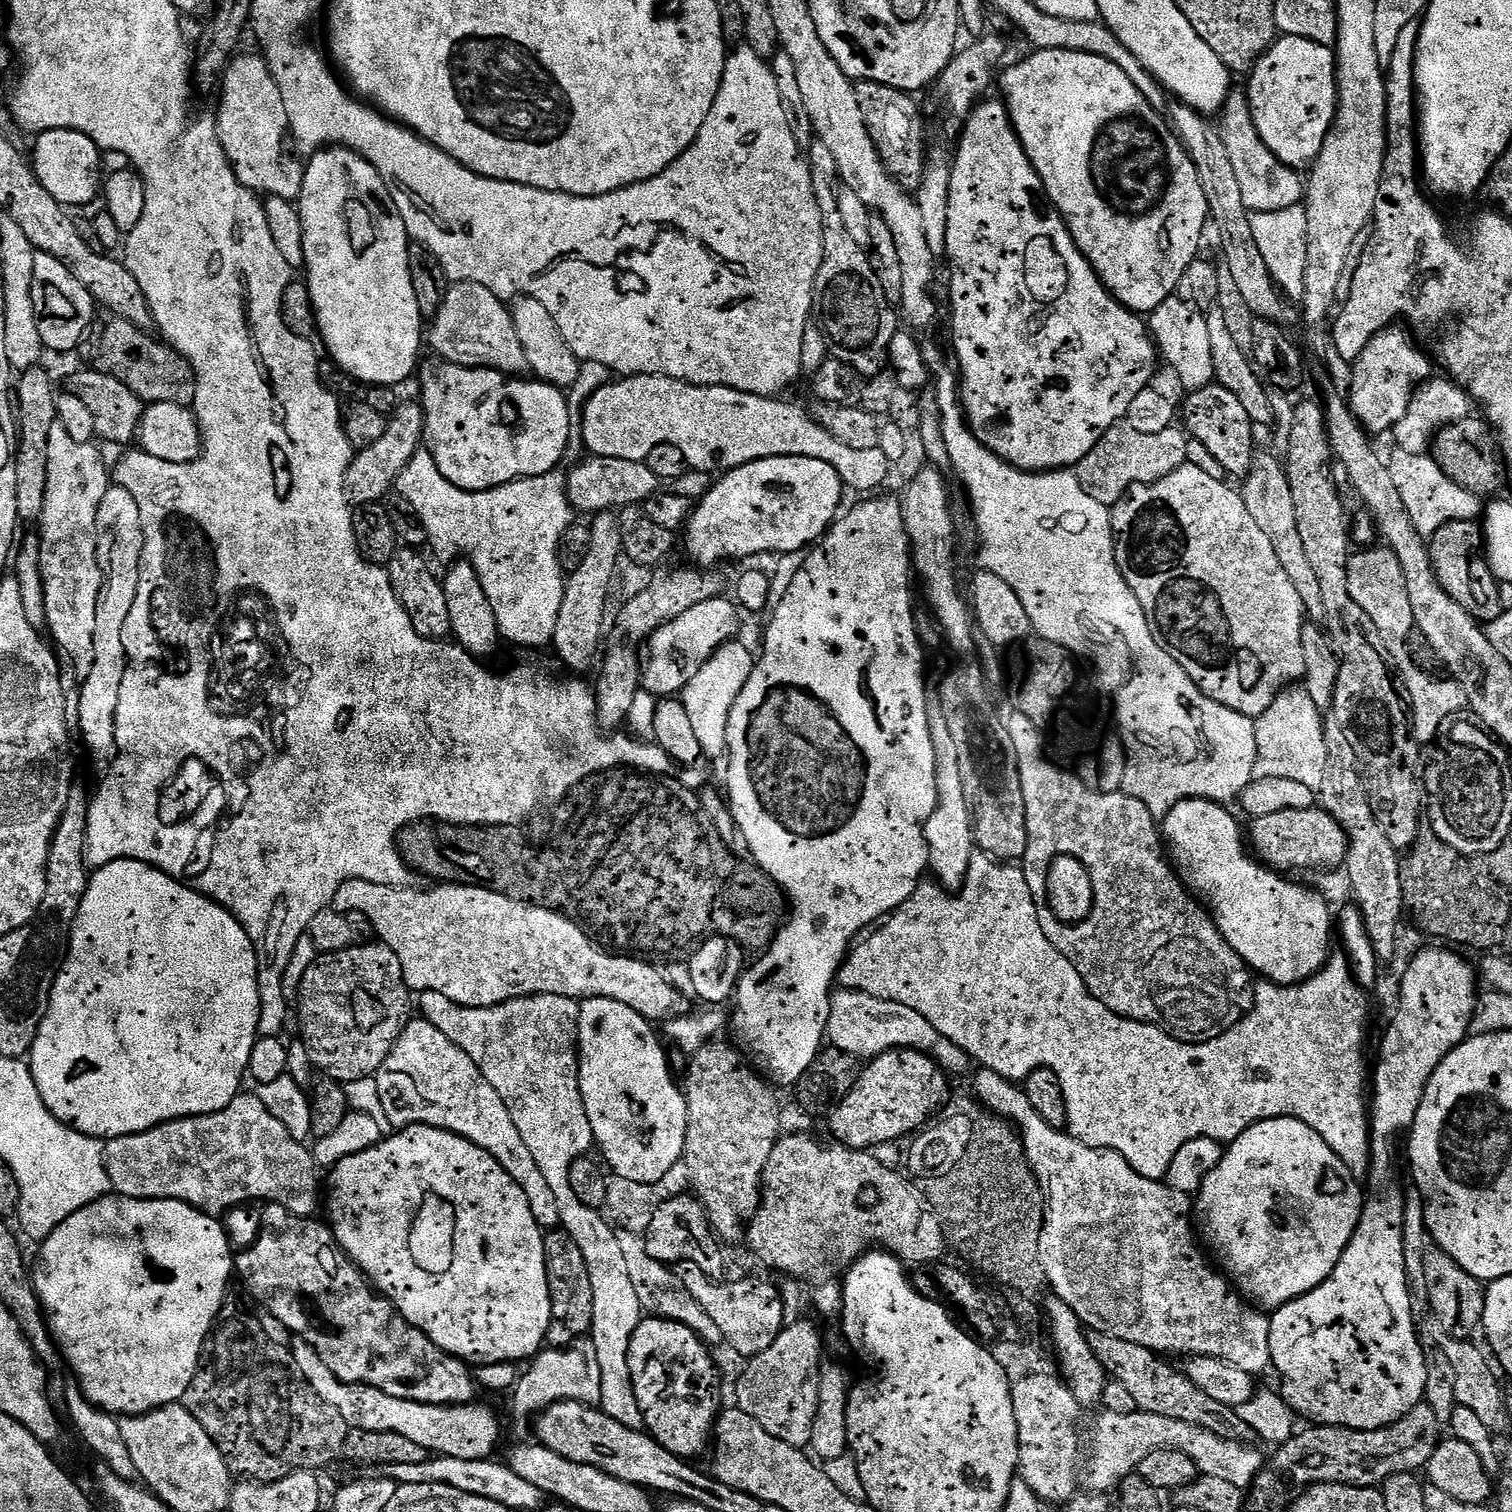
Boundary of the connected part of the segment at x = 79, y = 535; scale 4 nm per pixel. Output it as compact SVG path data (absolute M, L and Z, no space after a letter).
M67 430L53 431L50 438L50 446L48 447L48 474L46 476L46 502L44 509L38 521L38 539L40 542L40 567L44 573L44 601L46 602L46 610L48 614L47 629L52 630L52 636L56 639L57 644L60 646L59 651L72 659L72 668L80 675L80 678L87 678L90 670L94 670L94 632L95 622L98 618L98 610L100 609L100 602L102 593L106 587L106 568L102 563L102 549L100 546L100 536L98 535L97 528L99 526L99 510L103 505L103 499L106 498L110 487L110 468L104 465L104 460L100 457L100 452L95 448L95 443L84 443L82 441L75 441Z

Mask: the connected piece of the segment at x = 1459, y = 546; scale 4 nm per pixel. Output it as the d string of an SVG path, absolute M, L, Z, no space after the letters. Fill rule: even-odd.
M1476 520L1452 521L1448 525L1442 526L1430 539L1428 553L1432 559L1432 569L1436 571L1438 582L1475 620L1487 622L1498 619L1500 613L1504 611L1506 604L1505 601L1500 601L1500 596L1496 593L1498 581L1488 566L1484 529Z

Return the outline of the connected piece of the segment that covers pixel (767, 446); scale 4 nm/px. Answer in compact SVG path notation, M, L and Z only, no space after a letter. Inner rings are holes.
M625 376L617 384L600 388L588 400L584 408L584 440L594 456L622 458L630 462L647 461L650 453L663 444L673 444L686 454L688 465L697 472L723 473L725 470L741 468L755 460L778 458L779 456L801 456L818 458L832 464L846 479L849 489L864 492L876 488L888 480L890 462L878 447L874 450L856 450L839 440L831 430L824 427L815 415L796 404L787 404L784 398L759 396L726 386L688 384L665 376Z

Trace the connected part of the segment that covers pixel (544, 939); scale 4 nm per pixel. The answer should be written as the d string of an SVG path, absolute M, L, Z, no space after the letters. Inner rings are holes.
M346 880L332 903L335 911L361 912L372 923L373 930L380 935L377 937L398 954L413 993L446 994L446 998L471 1008L493 1008L524 996L565 996L577 1002L597 996L622 1002L650 1022L667 1022L689 1011L689 1001L657 965L600 947L579 925L554 910L467 884L448 882L443 886L428 886L432 888L425 892L416 887L395 888L370 880Z

